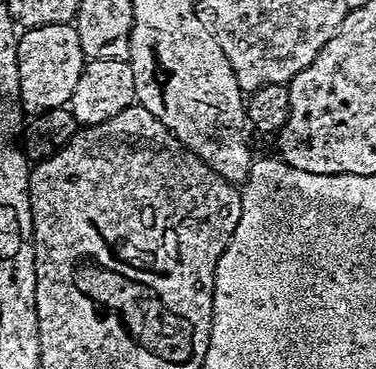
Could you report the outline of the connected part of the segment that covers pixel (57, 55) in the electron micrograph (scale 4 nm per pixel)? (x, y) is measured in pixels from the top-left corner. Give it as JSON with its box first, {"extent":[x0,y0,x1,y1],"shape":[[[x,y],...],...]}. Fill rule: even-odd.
{"extent":[16,22,86,115],"shape":[[[63,22],[25,29],[16,43],[16,55],[20,103],[25,115],[41,114],[50,108],[71,103],[78,76],[82,76],[86,61],[82,44],[78,44],[75,25]]]}

